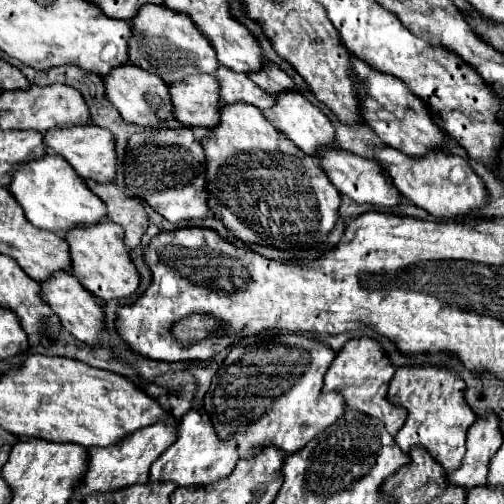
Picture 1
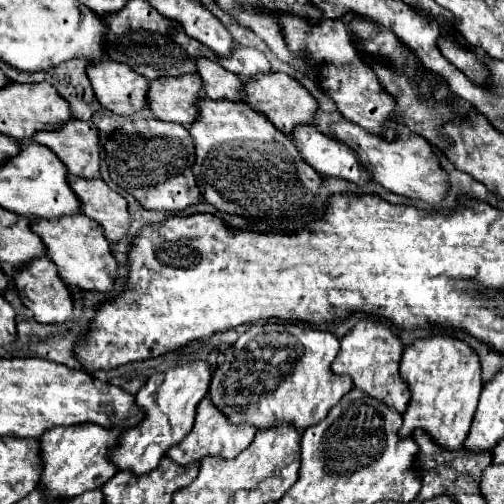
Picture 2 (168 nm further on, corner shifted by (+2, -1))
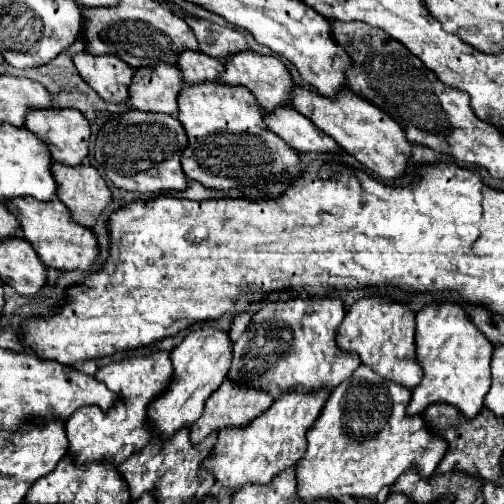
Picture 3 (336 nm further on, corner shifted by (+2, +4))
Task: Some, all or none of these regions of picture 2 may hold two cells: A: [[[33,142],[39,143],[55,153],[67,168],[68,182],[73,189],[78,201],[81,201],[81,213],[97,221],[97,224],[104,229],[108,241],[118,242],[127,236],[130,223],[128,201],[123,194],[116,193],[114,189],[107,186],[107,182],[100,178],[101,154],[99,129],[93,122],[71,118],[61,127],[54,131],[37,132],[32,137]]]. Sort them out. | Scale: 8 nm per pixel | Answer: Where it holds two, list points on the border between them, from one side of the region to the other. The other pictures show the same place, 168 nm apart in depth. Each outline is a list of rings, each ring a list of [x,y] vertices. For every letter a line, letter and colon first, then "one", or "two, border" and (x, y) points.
A: two, border (70, 174), (82, 178), (99, 176)

